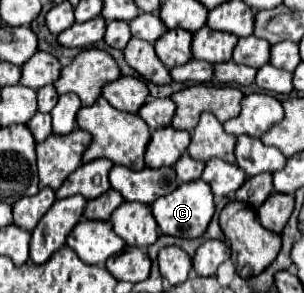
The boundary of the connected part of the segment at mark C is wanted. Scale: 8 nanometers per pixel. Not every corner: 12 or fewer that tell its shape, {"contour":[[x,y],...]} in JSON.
{"contour":[[182,183],[158,197],[162,233],[200,237],[214,215],[210,185]]}

